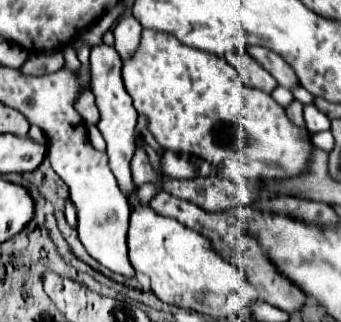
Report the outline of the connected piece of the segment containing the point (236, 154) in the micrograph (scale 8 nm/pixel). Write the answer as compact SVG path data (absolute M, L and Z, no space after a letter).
M143 29L139 51L123 61L123 83L133 97L135 111L147 119L149 133L165 151L179 151L207 159L233 181L239 179L239 175L247 179L285 179L299 175L307 167L311 143L305 141L295 125L291 125L285 109L277 105L271 95L245 87L223 57L187 47L179 43L179 39L163 35L161 31Z

